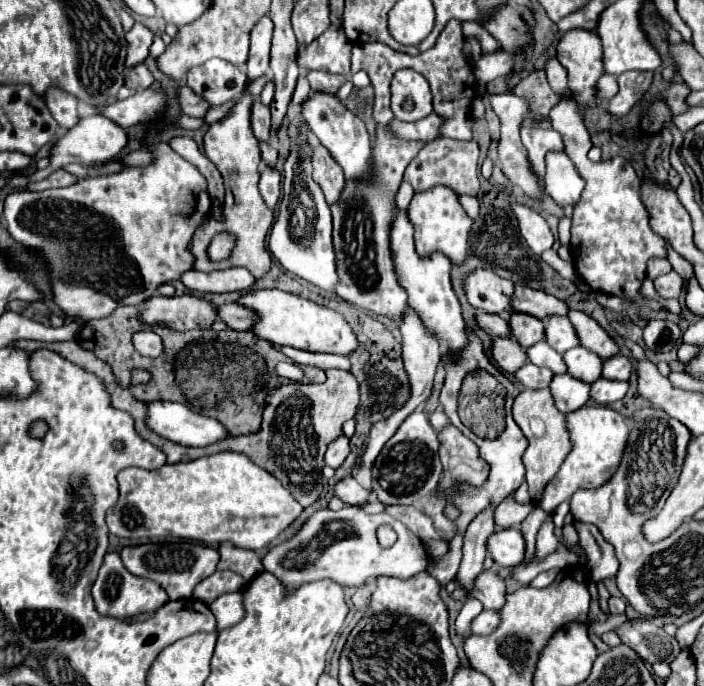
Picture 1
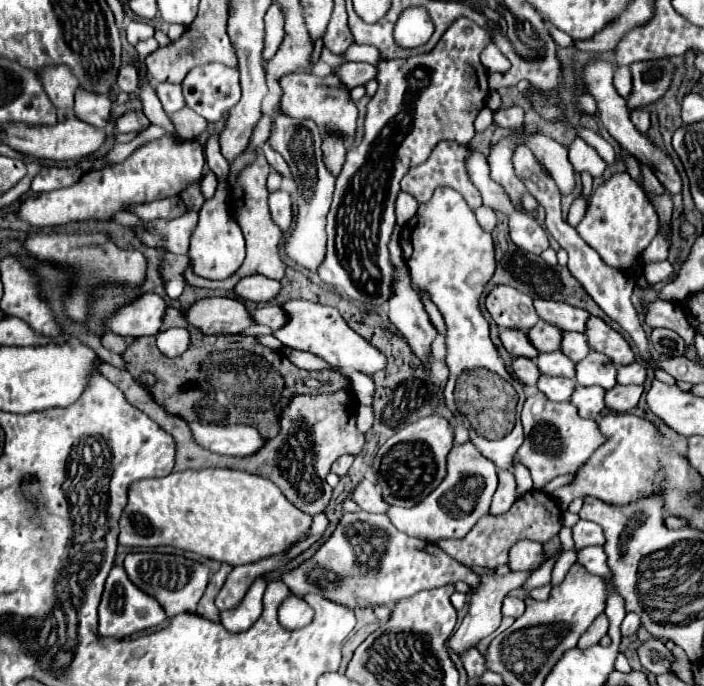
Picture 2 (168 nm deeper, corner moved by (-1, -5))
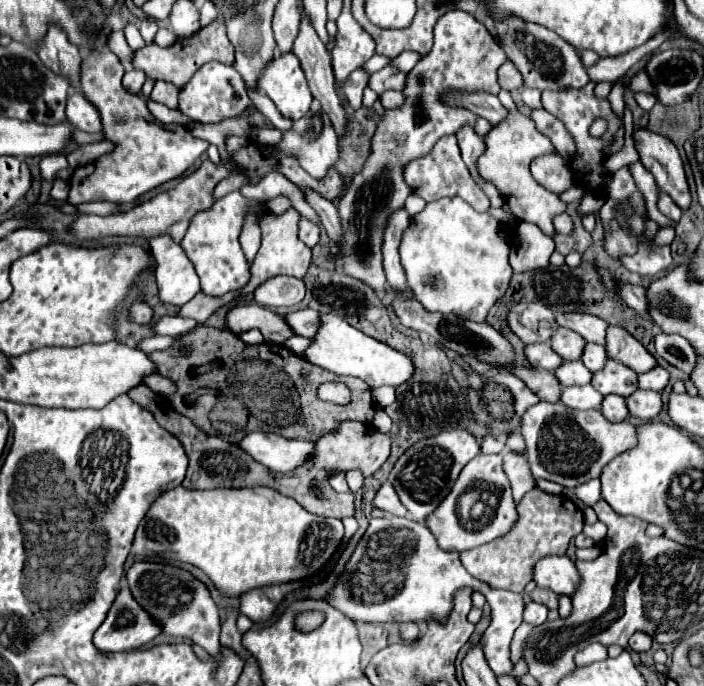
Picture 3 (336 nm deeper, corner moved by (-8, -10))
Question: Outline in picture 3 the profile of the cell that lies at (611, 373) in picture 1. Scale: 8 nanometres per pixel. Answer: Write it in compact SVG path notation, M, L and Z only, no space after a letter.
M656 366L656 368L652 368L650 372L646 372L646 374L640 374L640 376L638 376L638 388L662 392L662 390L666 388L668 380L670 380L668 370L664 370L664 368Z

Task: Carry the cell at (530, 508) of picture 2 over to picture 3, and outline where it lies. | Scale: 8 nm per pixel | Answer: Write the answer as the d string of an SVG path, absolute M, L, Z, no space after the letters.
M540 488L526 492L526 496L518 502L518 514L520 514L520 520L508 534L480 548L460 552L460 560L464 568L474 578L478 578L480 582L486 582L492 588L524 592L526 584L532 582L532 566L536 564L536 560L544 556L566 554L570 540L578 536L584 526L584 514L572 500L568 500L566 496L546 494Z

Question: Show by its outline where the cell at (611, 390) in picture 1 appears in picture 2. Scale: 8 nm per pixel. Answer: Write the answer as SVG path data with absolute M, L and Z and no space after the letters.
M615 385L605 393L605 407L615 413L633 409L643 393L643 385Z

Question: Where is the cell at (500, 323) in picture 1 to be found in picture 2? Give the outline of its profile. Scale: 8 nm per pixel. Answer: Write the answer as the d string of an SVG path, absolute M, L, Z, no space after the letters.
M505 329L505 331L501 331L499 337L501 337L503 347L505 347L511 355L521 355L521 357L535 359L537 353L539 353L539 351L529 343L529 339L527 339L527 335L525 335L523 331L517 331L517 329L509 331L509 329Z

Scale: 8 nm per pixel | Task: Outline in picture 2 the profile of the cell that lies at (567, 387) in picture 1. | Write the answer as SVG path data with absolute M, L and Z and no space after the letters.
M575 387L571 395L571 403L577 407L577 413L585 419L597 419L603 411L603 387Z

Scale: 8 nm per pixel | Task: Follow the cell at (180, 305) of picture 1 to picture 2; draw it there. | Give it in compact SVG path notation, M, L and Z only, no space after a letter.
M227 297L199 299L183 313L187 323L197 327L203 335L241 333L245 327L253 325L251 313L245 309L245 305Z

